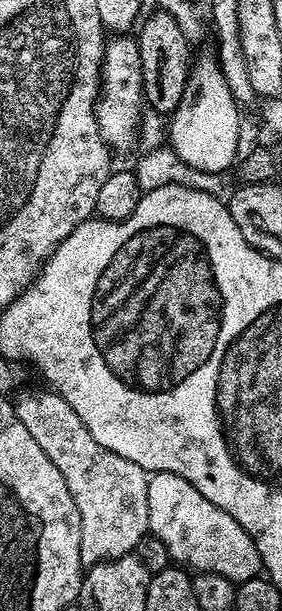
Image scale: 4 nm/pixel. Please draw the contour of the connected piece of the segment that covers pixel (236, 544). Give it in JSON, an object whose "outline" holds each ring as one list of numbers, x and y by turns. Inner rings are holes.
{"outline":[[157,472,150,477,148,515,149,532,158,537,160,543,164,543,171,558,179,566,189,567,198,573,224,575,235,583,259,576,263,564,258,558,254,541,244,531,244,527,240,527,232,515,216,507,214,501,204,499,204,495,200,495,200,491,180,475,161,477]]}

